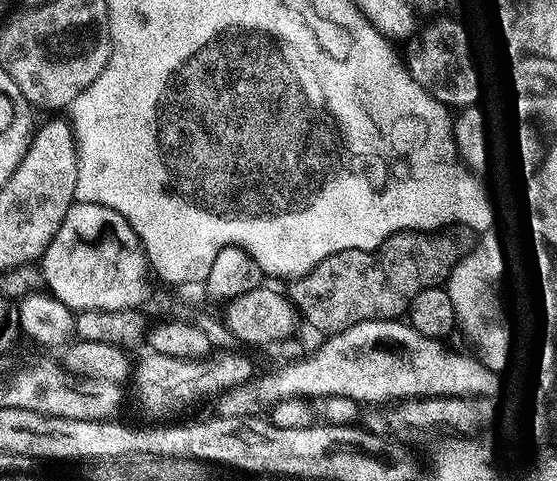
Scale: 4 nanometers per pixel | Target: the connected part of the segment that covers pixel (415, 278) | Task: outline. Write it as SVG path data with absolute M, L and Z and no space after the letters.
M402 230L398 234L393 234L392 237L386 238L378 245L375 250L345 250L344 252L336 252L329 261L321 262L316 268L312 268L312 272L305 274L303 278L295 278L289 283L288 297L294 303L295 308L304 315L310 322L314 322L314 326L318 330L323 330L323 335L329 336L331 334L339 334L342 330L346 330L349 326L355 326L361 322L388 322L391 320L398 320L407 313L411 308L413 298L420 292L430 287L437 287L449 275L450 271L454 269L455 262L460 257L460 250L454 243L454 238L450 232L427 232L425 230Z

